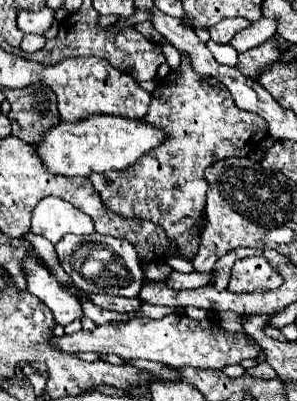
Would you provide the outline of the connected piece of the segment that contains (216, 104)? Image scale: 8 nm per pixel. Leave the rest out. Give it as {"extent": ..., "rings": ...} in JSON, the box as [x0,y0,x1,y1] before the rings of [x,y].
{"extent":[88,58,268,262],"rings":[[[186,58],[182,62],[180,68],[172,68],[164,86],[152,92],[150,110],[142,118],[164,132],[162,142],[126,170],[90,174],[88,178],[94,190],[98,190],[102,204],[114,214],[122,218],[146,218],[164,228],[170,242],[166,258],[178,256],[192,262],[200,246],[196,230],[208,190],[204,168],[222,158],[246,156],[258,148],[268,130],[264,118],[234,106],[226,86],[214,82],[214,78],[198,76],[186,64]]]}

